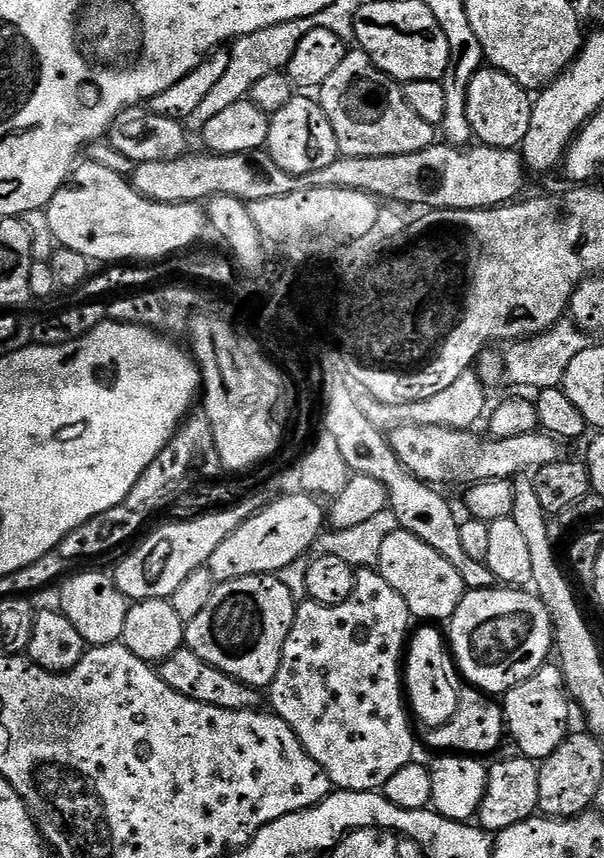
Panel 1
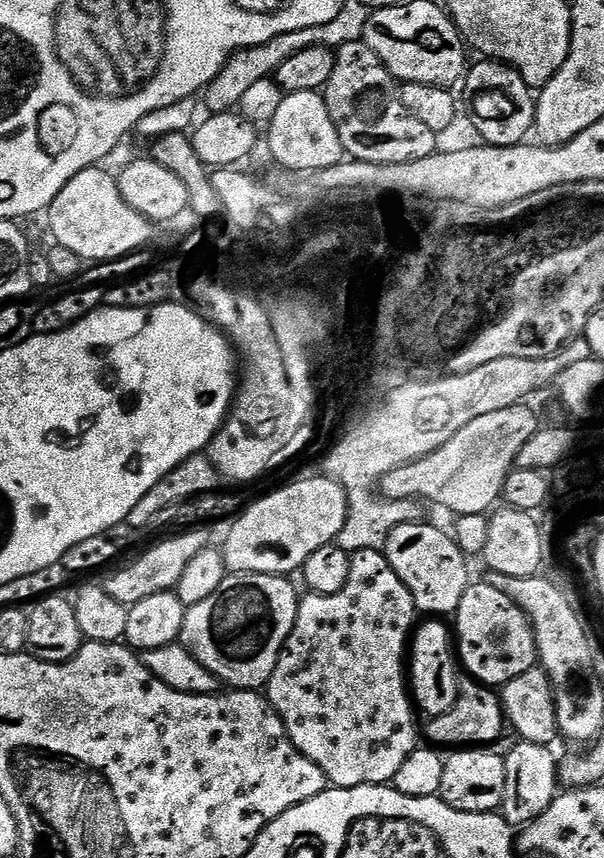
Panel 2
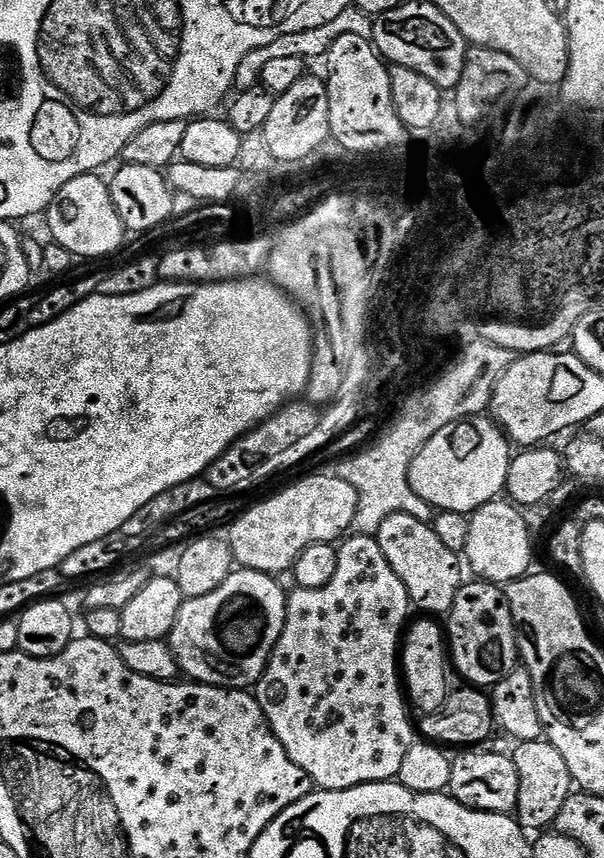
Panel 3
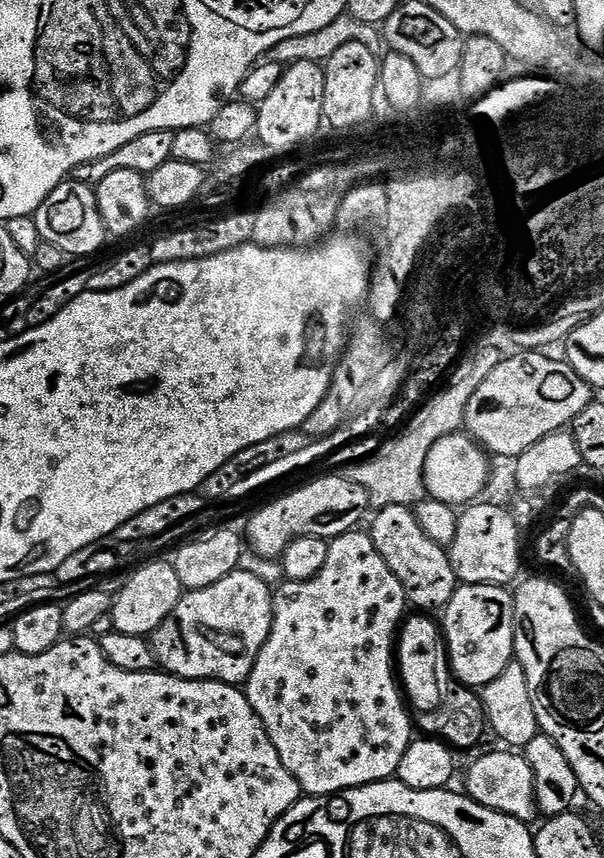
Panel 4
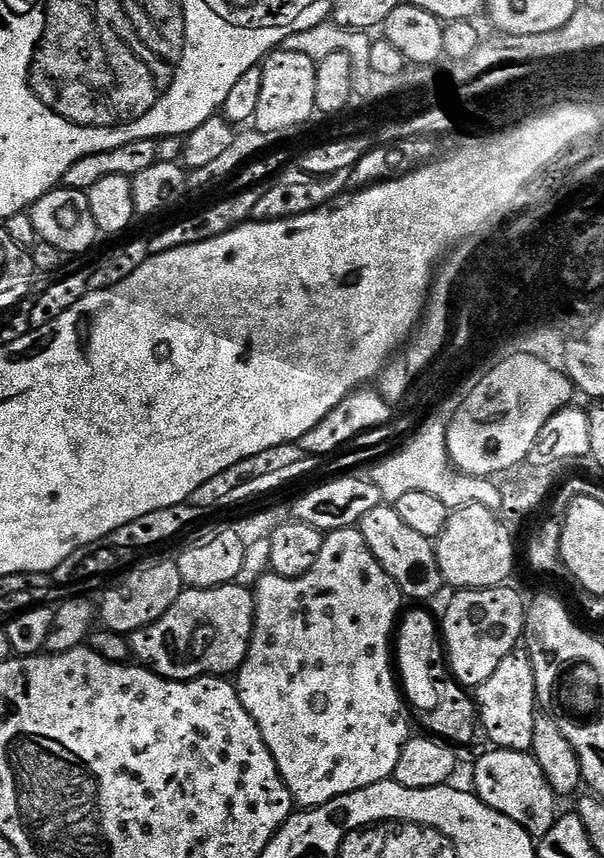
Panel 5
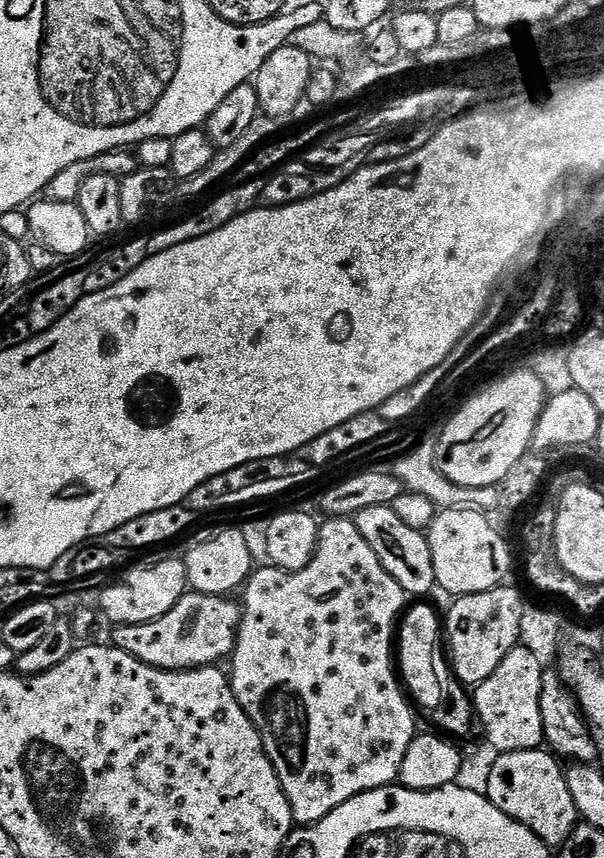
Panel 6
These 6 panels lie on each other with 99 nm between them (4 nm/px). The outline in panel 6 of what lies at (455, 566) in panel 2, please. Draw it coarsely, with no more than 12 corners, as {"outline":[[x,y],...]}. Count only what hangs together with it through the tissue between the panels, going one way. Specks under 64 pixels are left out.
{"outline":[[386,504],[356,513],[386,574],[412,598],[436,588],[425,533]]}

